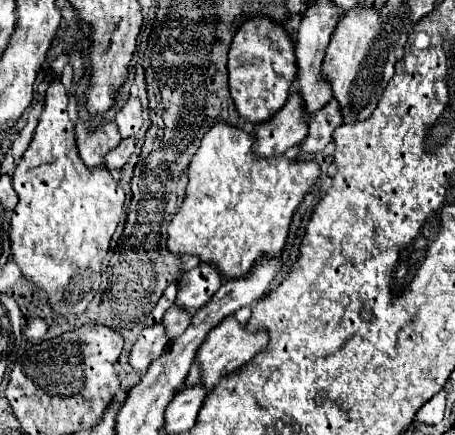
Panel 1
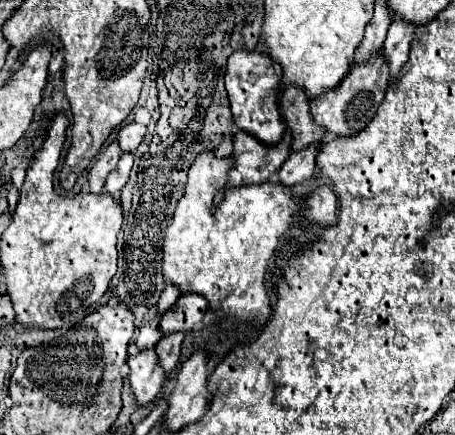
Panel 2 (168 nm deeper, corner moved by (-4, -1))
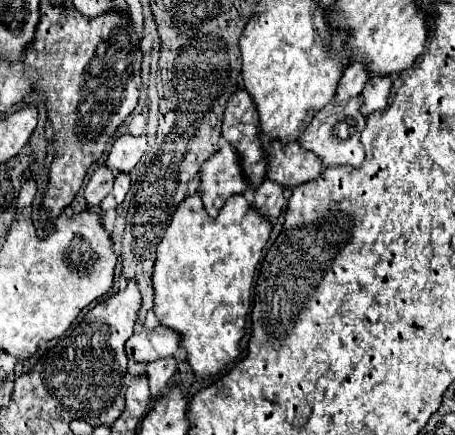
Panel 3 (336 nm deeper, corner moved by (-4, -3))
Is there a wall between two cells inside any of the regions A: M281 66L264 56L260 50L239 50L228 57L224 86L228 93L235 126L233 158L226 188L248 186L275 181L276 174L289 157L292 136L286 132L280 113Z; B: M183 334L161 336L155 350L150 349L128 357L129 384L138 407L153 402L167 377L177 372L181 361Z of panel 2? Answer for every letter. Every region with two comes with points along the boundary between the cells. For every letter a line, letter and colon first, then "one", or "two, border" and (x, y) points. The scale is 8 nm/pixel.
A: two, border (235, 129), (244, 130), (252, 134), (266, 145), (277, 144), (285, 131)
B: two, border (155, 350), (157, 364), (167, 376)

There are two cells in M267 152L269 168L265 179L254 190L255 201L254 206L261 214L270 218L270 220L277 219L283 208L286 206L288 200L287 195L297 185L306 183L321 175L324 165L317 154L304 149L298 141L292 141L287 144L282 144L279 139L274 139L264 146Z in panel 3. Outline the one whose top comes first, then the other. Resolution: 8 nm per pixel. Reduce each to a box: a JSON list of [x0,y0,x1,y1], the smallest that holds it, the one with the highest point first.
[[264,139,324,192],[254,176,288,220]]

